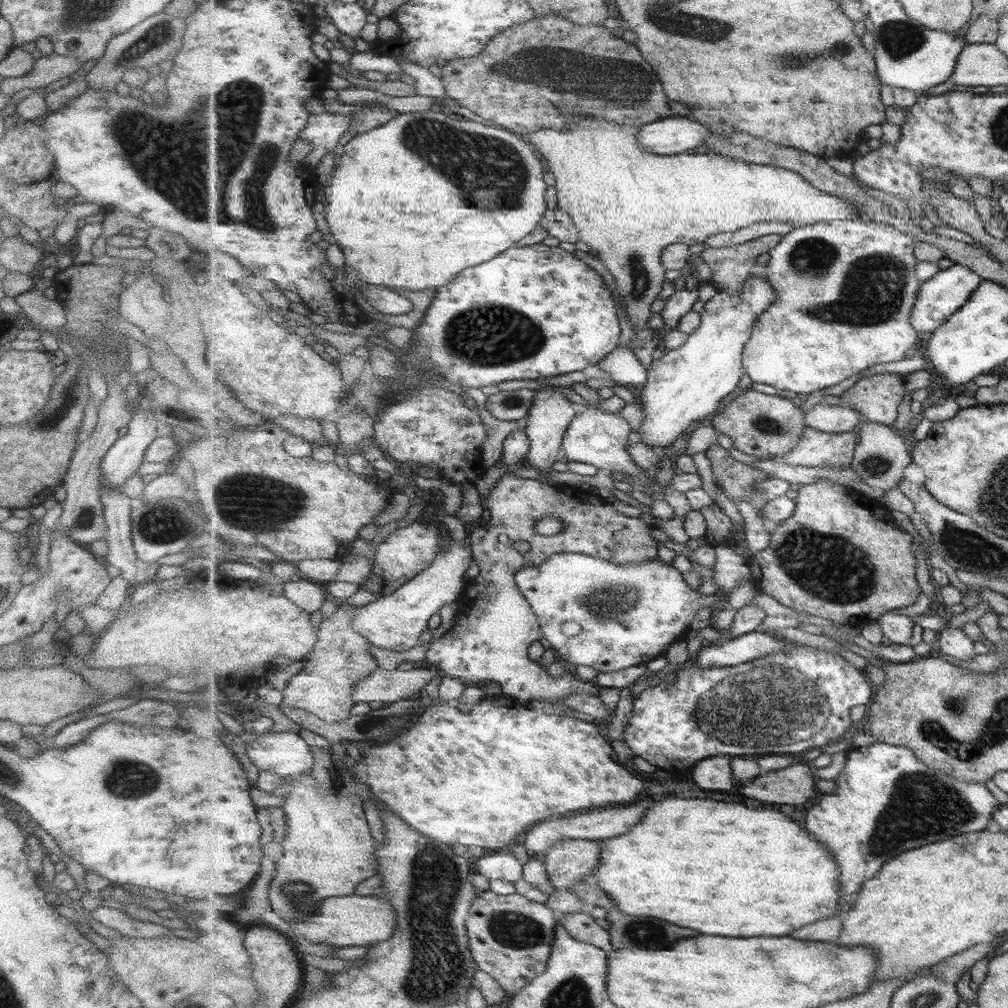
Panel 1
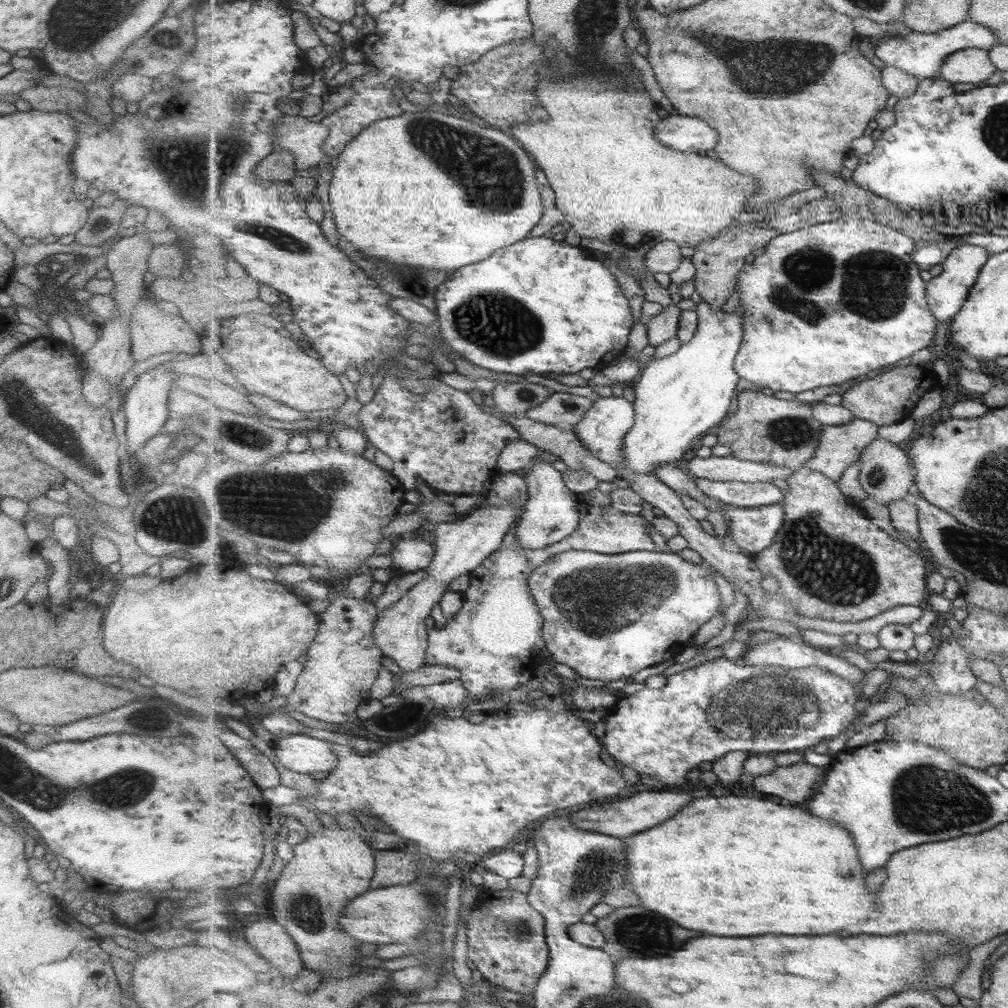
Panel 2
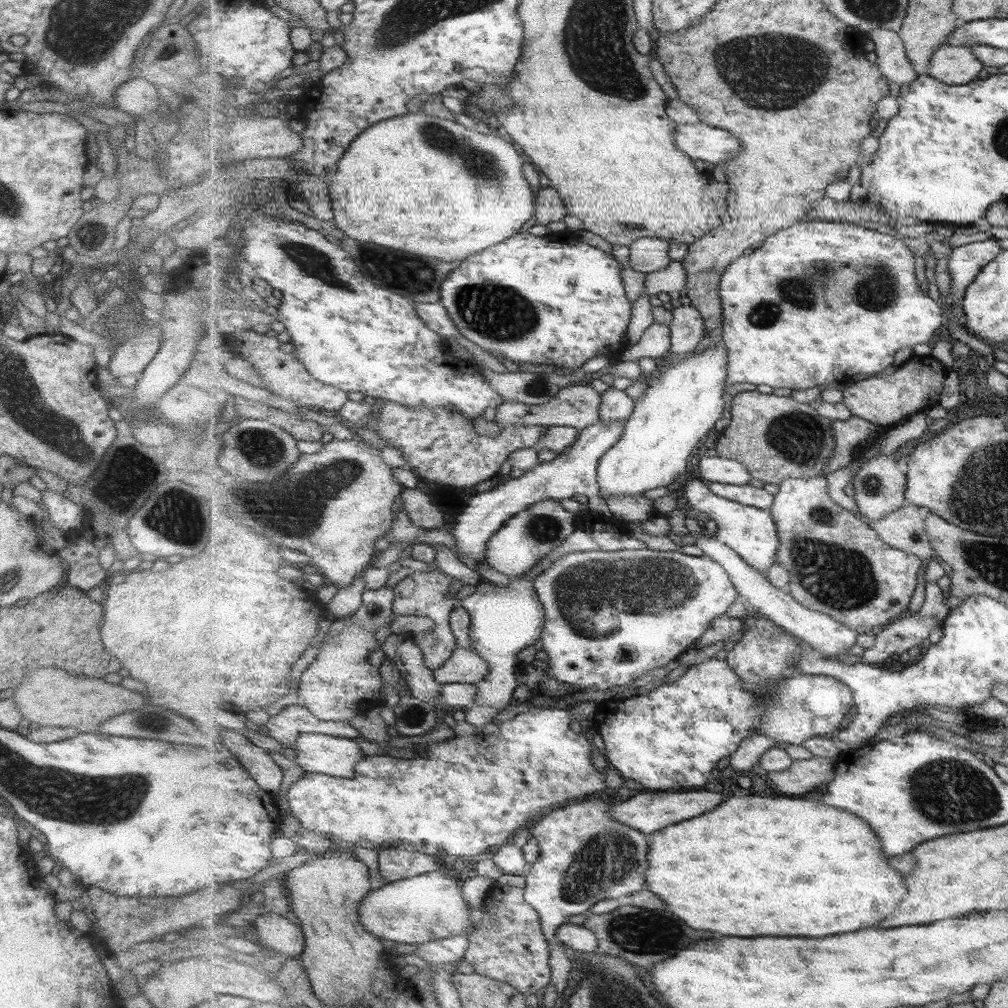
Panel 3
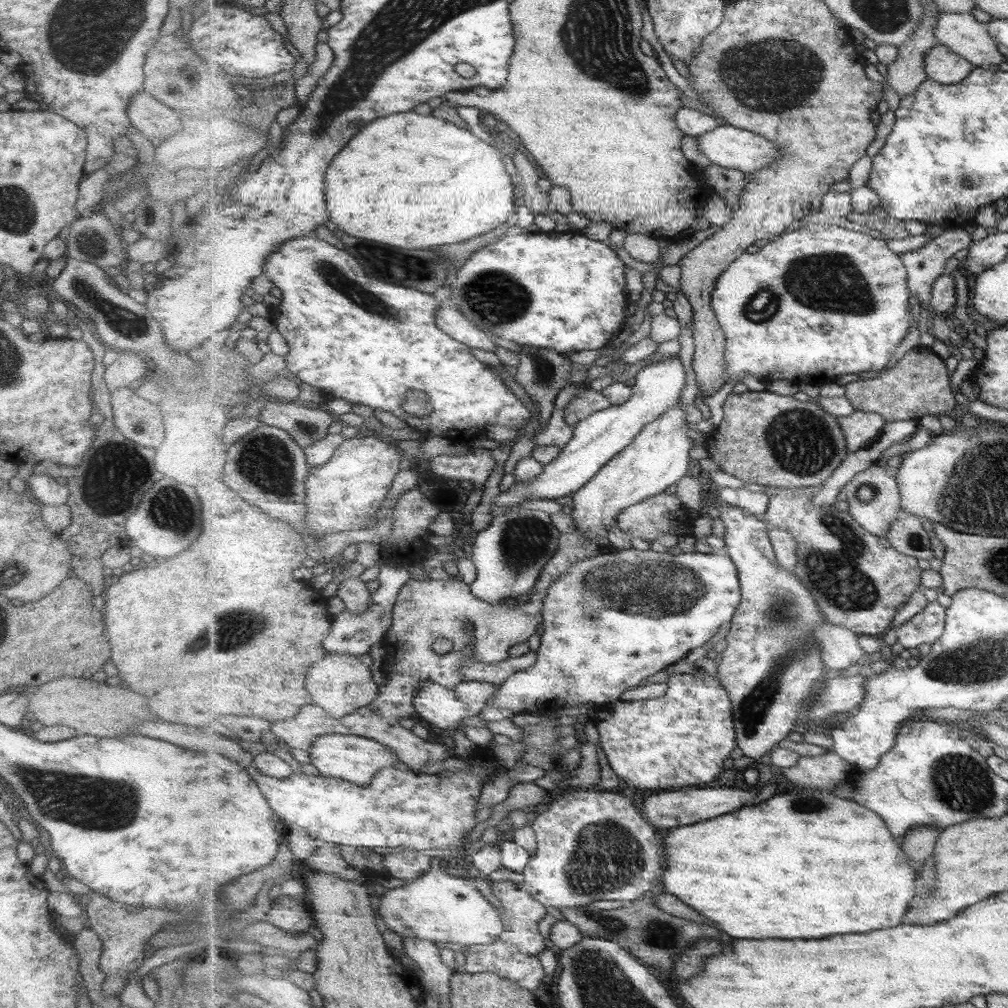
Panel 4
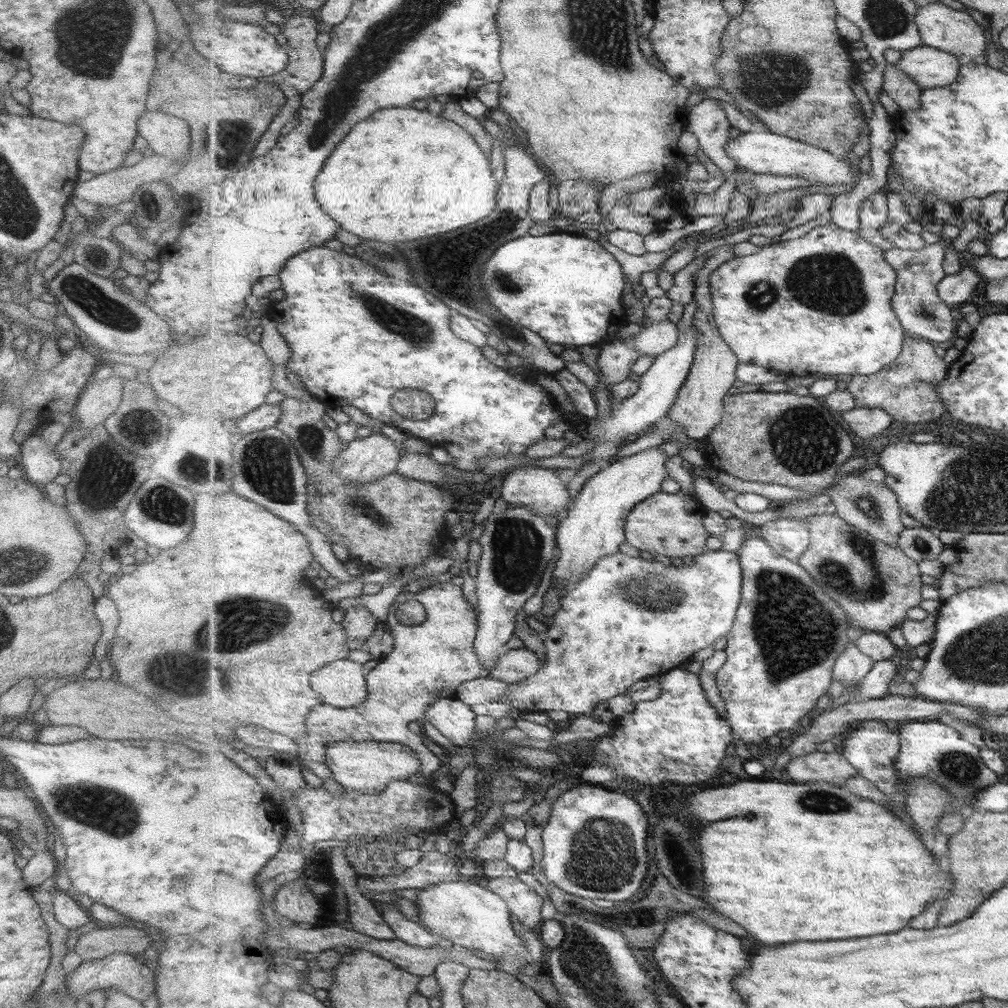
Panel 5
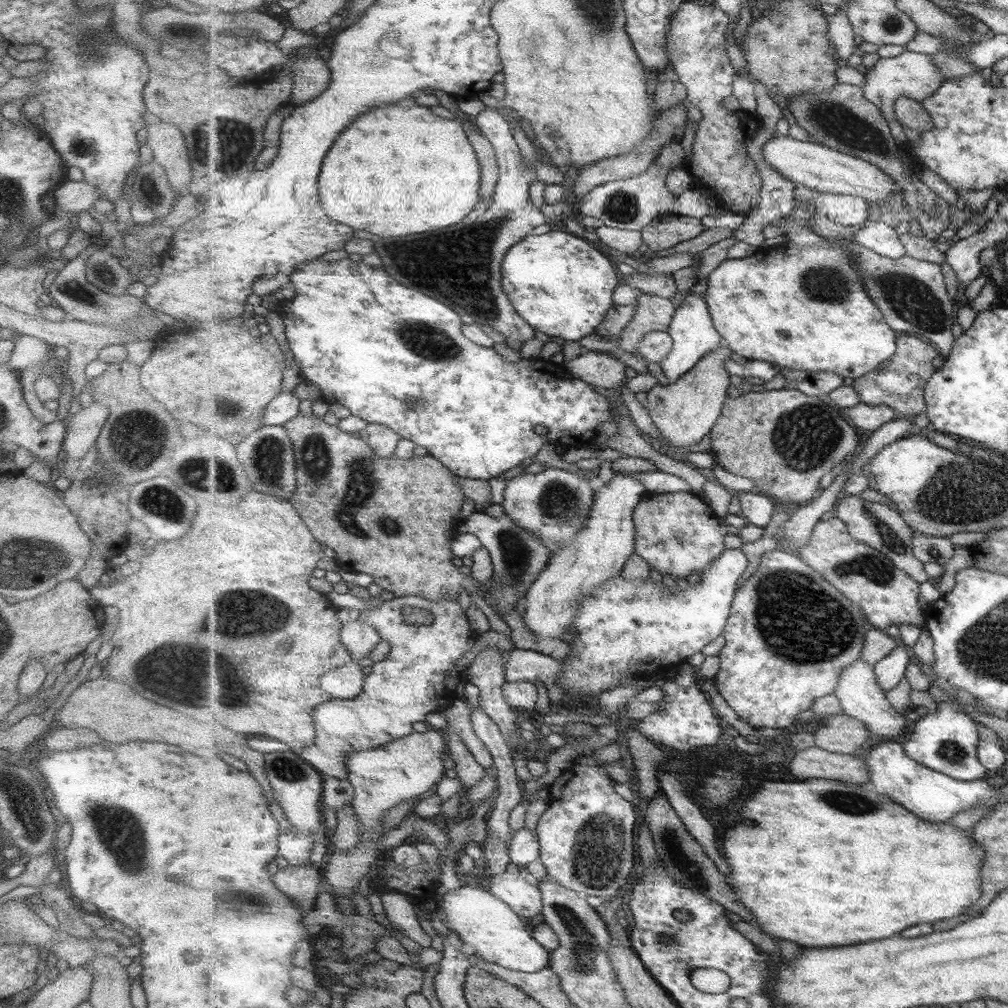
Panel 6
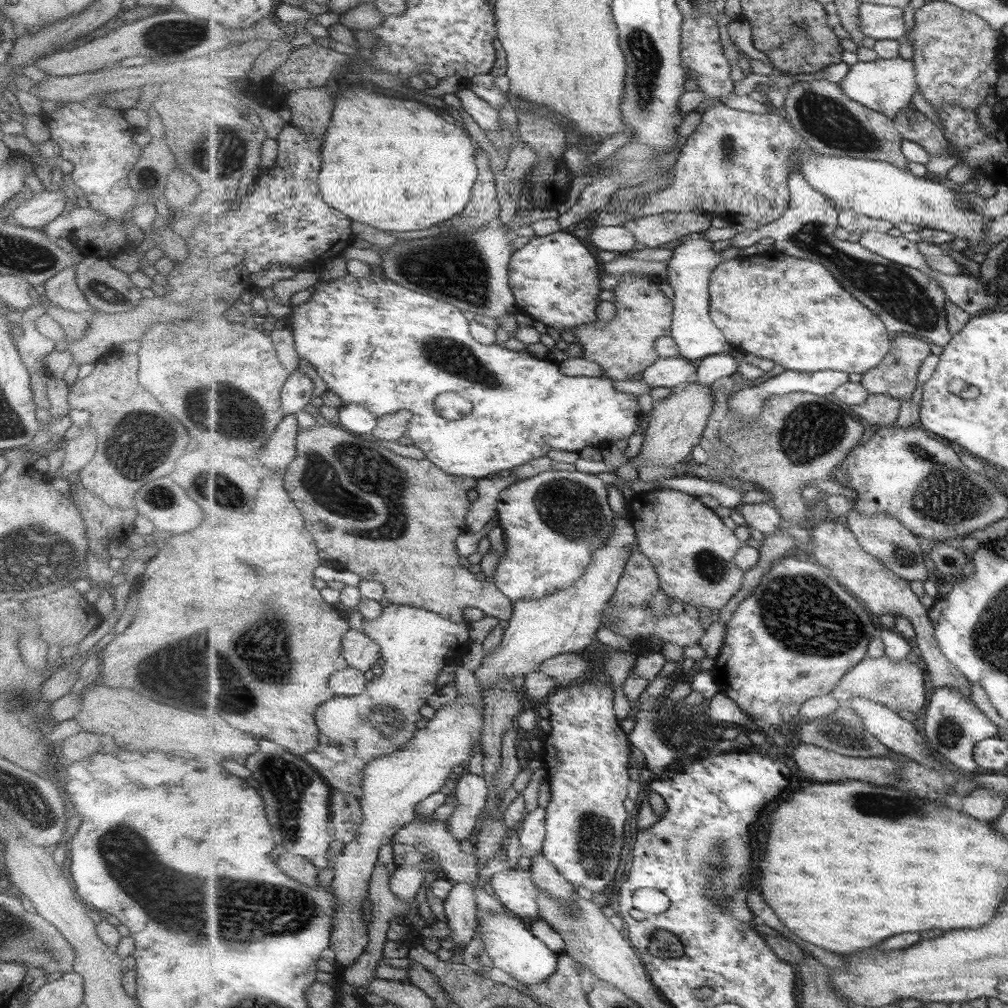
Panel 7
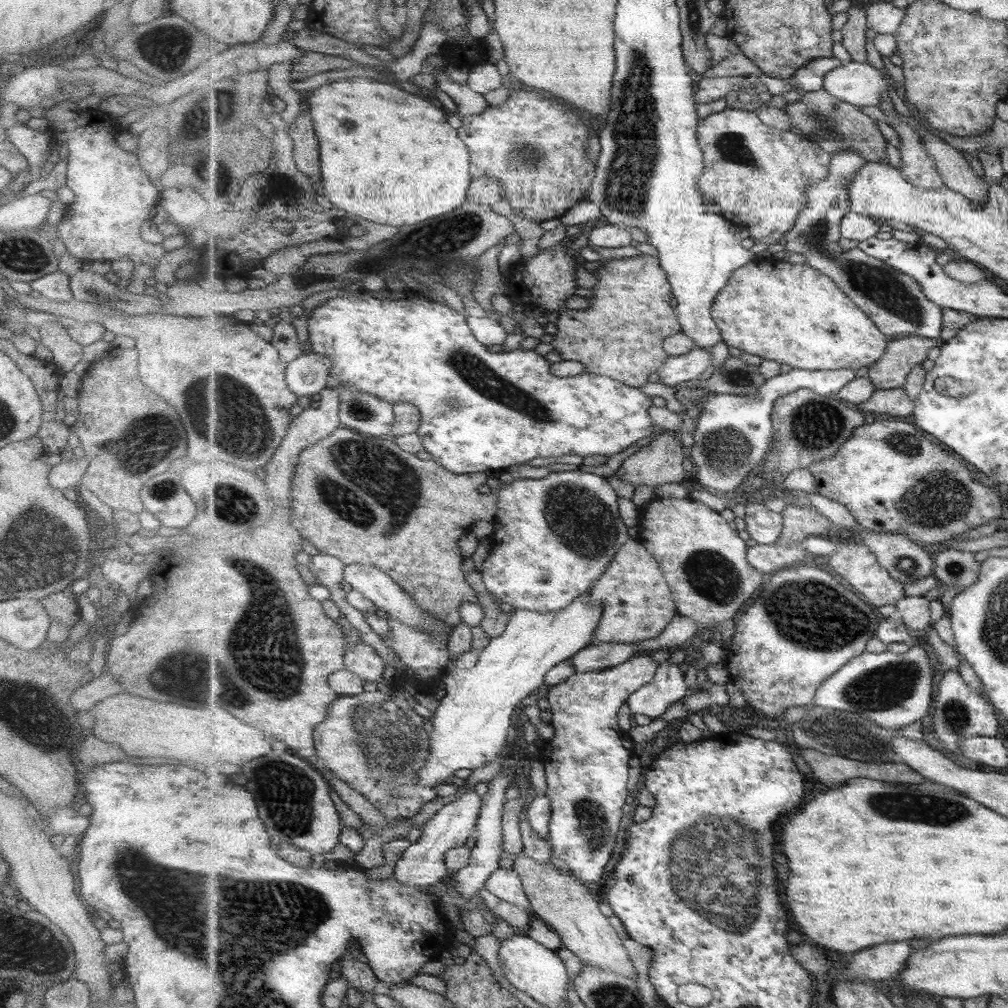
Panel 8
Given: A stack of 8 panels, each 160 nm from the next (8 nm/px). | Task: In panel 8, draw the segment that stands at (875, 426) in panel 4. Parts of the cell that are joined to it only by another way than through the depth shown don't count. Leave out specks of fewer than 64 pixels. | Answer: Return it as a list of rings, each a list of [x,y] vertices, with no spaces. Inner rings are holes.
[[[903,386],[889,390],[876,389],[868,401],[858,405],[862,411],[871,412],[876,417],[899,419],[914,415],[916,402]]]

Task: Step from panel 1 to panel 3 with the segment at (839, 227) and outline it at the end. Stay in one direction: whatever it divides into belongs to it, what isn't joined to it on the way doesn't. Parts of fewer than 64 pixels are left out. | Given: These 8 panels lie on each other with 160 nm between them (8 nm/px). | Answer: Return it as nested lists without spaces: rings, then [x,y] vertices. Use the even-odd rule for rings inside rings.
[[[803,221],[791,228],[781,230],[767,238],[750,255],[742,256],[731,263],[721,280],[721,299],[724,309],[723,344],[727,349],[726,386],[739,383],[766,384],[773,388],[807,390],[831,382],[848,382],[857,374],[878,376],[895,360],[895,353],[903,348],[912,349],[917,344],[932,344],[937,330],[943,330],[943,308],[928,294],[924,284],[915,280],[915,253],[908,249],[904,239],[861,227],[856,223],[834,223],[831,221]]]

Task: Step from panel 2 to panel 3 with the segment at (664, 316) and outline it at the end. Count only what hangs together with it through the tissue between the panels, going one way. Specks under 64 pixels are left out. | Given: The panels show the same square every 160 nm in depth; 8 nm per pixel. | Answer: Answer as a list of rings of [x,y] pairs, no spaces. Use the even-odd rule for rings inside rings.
[[[654,323],[641,337],[638,344],[622,347],[618,354],[622,361],[639,362],[651,358],[661,360],[672,346],[671,330],[667,325]]]

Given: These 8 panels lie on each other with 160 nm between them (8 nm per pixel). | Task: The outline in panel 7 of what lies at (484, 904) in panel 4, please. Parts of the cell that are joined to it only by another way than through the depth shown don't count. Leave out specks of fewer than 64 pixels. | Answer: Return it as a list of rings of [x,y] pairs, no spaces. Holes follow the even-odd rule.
[[[506,910],[499,913],[485,912],[480,919],[479,933],[484,936],[485,948],[495,966],[511,974],[515,980],[524,984],[539,984],[557,972],[561,954],[539,940],[517,914],[511,914]]]

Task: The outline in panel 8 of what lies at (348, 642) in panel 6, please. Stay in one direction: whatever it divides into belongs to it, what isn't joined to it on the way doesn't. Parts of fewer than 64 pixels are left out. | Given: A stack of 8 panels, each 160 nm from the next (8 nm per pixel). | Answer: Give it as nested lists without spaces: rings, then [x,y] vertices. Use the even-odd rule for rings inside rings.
[[[356,642],[349,644],[346,651],[346,668],[367,682],[379,682],[383,678],[386,662],[368,644]]]

